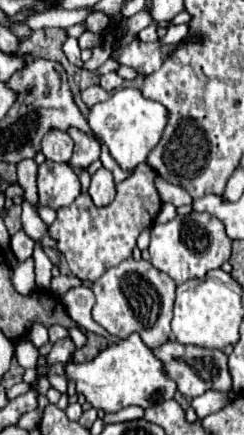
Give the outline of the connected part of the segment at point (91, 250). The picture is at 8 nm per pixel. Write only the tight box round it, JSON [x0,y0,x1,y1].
[22,163,160,279]

